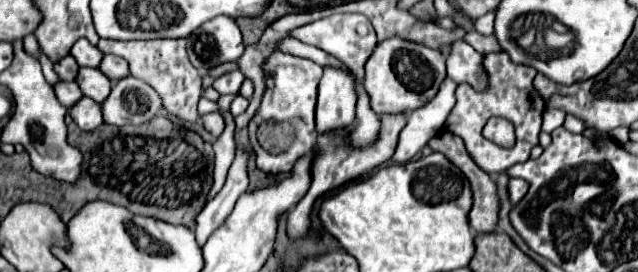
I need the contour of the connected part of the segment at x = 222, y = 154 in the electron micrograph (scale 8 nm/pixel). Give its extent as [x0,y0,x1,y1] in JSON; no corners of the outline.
[207,130,236,202]

